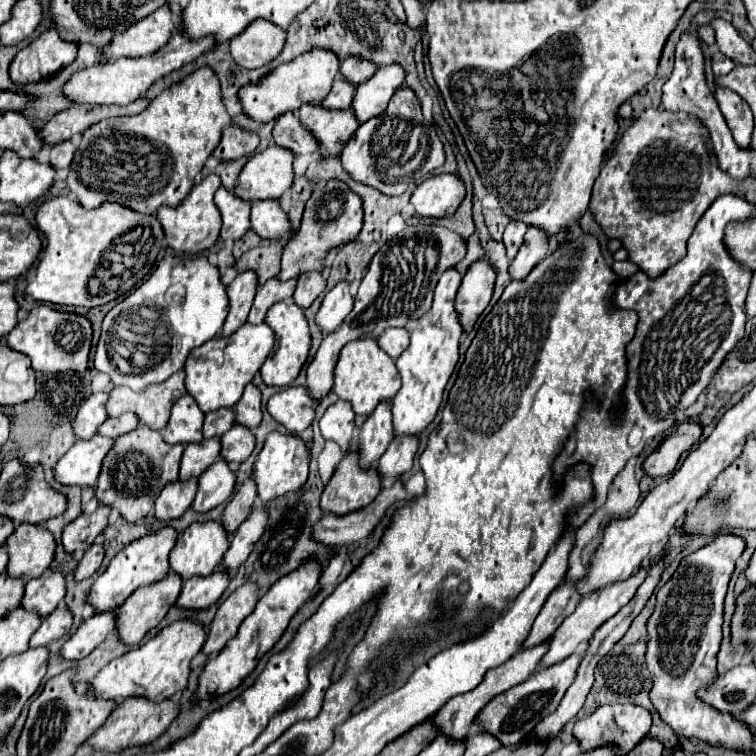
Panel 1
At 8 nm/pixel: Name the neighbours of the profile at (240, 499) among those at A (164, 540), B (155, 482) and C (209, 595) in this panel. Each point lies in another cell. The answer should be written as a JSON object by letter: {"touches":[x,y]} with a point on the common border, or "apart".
{"A":"apart","B":"apart","C":"apart"}

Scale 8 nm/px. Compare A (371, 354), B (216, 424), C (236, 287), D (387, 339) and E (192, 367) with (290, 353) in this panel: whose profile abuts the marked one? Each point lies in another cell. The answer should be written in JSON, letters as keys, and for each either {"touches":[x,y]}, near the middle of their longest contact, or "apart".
{"A":"apart","B":"apart","C":"apart","D":"apart","E":{"touches":[273,346]}}

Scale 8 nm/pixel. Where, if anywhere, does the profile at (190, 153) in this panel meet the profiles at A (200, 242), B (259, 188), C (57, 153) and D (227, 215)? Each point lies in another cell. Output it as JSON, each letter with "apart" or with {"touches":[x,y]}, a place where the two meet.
{"A":{"touches":[181,202]},"B":"apart","C":{"touches":[73,154]},"D":"apart"}

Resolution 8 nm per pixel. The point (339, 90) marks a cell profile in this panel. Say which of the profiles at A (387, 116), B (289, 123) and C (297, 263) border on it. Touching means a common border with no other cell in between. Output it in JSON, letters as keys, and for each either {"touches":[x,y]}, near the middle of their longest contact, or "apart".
{"A":"apart","B":"apart","C":"apart"}

